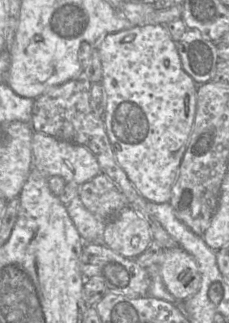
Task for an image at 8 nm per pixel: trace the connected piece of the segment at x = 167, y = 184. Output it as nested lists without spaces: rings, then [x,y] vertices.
[[[137,25],[110,33],[96,47],[102,63],[101,84],[106,101],[102,118],[116,161],[148,202],[168,203],[193,128],[198,84],[182,68],[177,43],[164,25]]]

